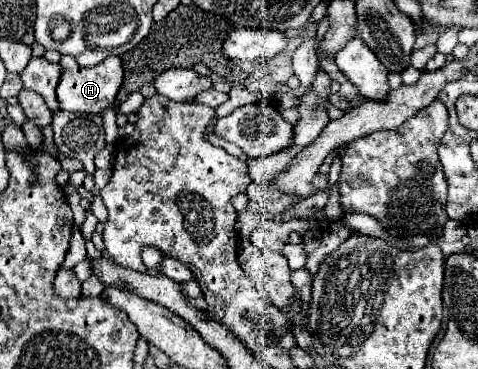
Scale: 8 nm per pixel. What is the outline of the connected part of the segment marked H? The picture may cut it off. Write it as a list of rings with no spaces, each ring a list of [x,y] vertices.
[[[63,55],[59,61],[63,75],[61,83],[57,87],[57,99],[63,111],[75,111],[75,113],[101,113],[107,107],[113,107],[117,91],[123,83],[123,67],[121,59],[115,55],[109,55],[103,63],[95,67],[81,67],[75,57]]]

